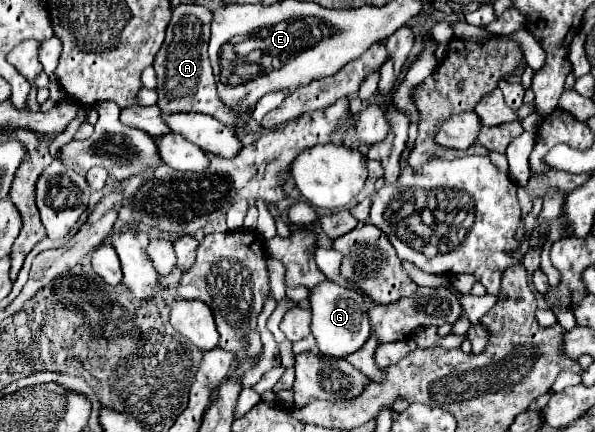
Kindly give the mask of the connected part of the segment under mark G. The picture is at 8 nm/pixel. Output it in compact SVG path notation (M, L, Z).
M321 281L309 291L309 305L313 311L311 333L321 353L329 357L345 357L363 347L363 343L369 337L369 321L367 321L367 305L361 295L341 287L335 281Z

